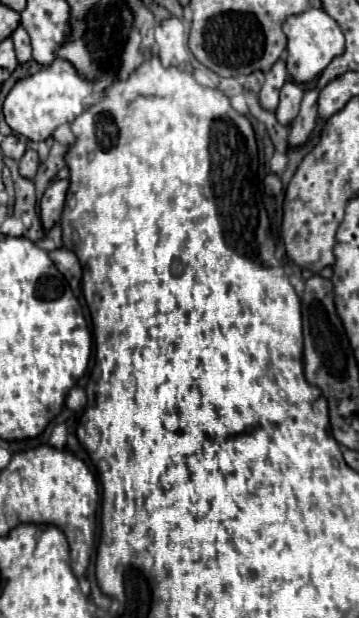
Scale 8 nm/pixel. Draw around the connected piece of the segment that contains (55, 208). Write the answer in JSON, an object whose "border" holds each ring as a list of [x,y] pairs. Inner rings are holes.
{"border":[[[56,179],[50,183],[46,189],[42,201],[40,201],[40,215],[42,215],[42,225],[48,231],[52,225],[60,221],[62,209],[64,209],[64,199],[66,199],[66,189],[70,181],[68,179]]]}

